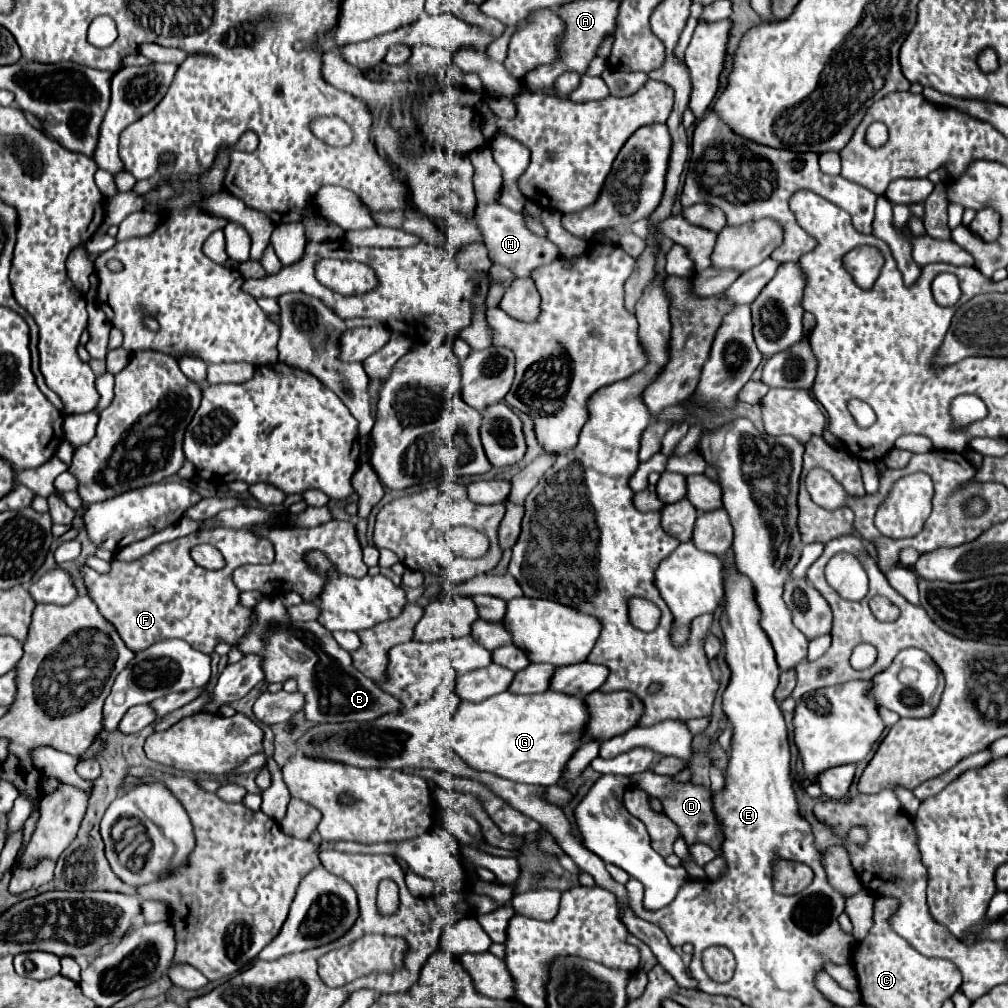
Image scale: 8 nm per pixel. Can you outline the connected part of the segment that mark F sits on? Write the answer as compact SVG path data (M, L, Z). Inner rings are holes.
M218 527L162 543L132 563L112 561L112 569L106 575L100 575L90 567L82 567L82 573L92 601L98 605L100 613L116 627L132 651L142 651L164 639L184 639L194 649L212 653L218 639L224 639L232 645L240 635L246 633L250 623L250 609L240 605L240 591L230 582L232 571L246 563L272 561L274 549L268 539L254 537L252 533L246 533L246 529ZM202 543L208 543L222 553L226 561L222 569L208 571L192 561L190 549Z

